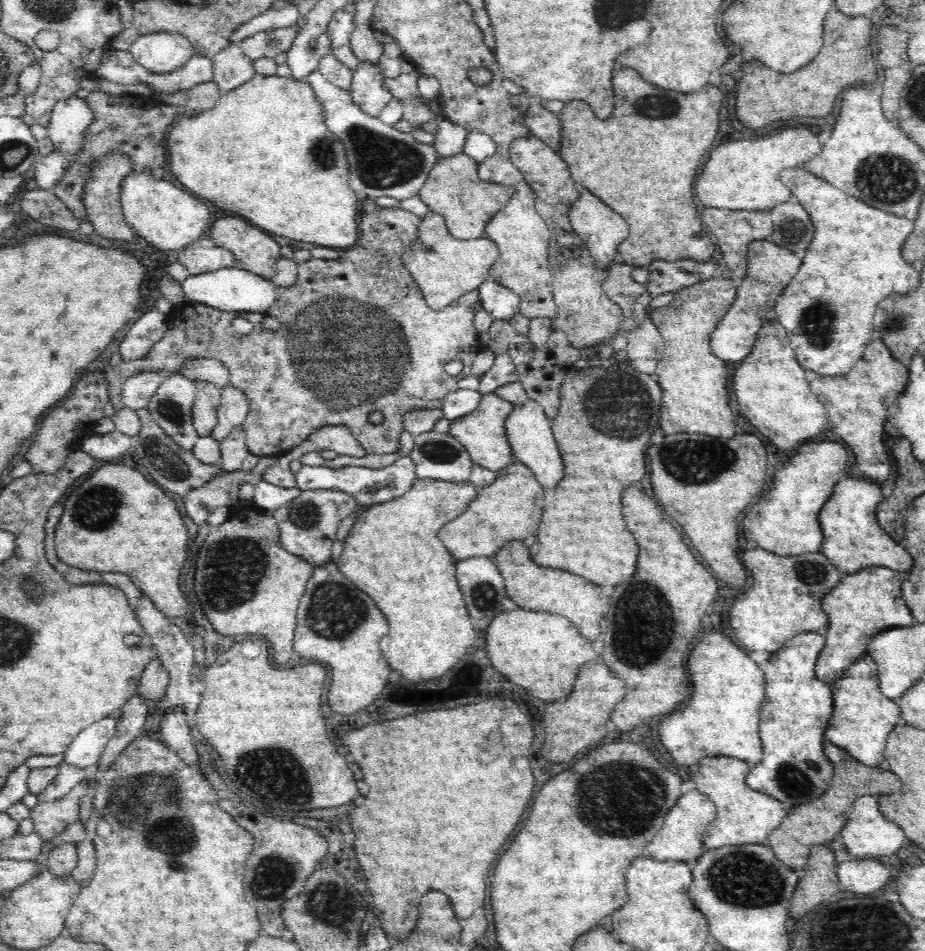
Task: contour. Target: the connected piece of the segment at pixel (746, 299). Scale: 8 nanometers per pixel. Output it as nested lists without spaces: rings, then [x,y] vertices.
[[[769,239],[751,242],[747,258],[749,258],[748,274],[737,288],[738,294],[732,308],[719,322],[710,341],[712,354],[722,360],[730,360],[730,362],[740,362],[752,352],[759,331],[764,322],[769,320],[766,317],[768,312],[775,308],[775,302],[782,295],[782,290],[796,276],[802,264],[802,258],[798,258],[794,252],[786,248],[780,248],[779,244]]]

